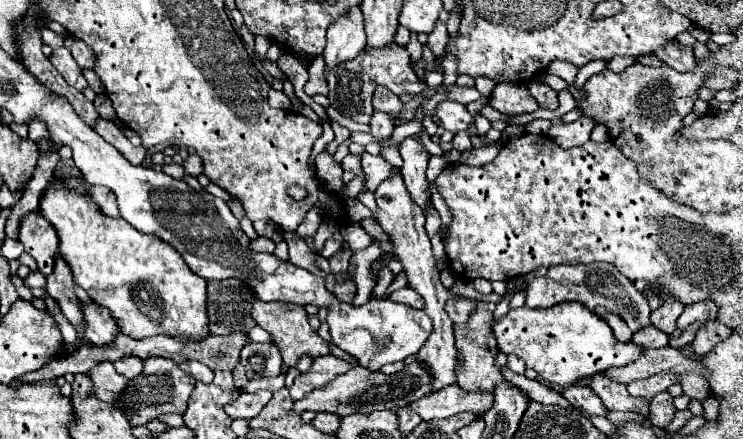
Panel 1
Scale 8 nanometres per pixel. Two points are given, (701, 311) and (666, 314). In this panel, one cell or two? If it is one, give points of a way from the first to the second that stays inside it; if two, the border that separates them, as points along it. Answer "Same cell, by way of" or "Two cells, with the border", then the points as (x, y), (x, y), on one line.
Two cells, with the border (677, 328), (677, 319), (679, 319), (681, 313), (683, 313), (686, 306)

